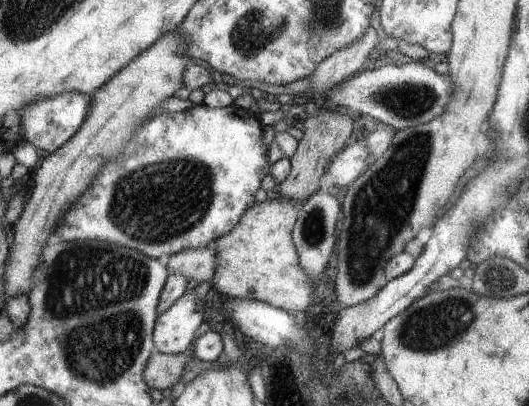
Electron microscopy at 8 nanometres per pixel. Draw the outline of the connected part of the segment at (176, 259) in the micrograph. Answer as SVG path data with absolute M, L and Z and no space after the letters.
M211 243L205 248L188 248L170 257L168 275L180 274L200 285L212 281L216 268L216 248Z

